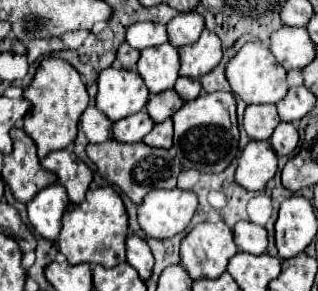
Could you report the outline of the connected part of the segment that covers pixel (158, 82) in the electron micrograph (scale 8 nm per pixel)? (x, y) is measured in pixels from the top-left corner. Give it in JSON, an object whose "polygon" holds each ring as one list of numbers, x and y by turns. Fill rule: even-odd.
{"polygon":[[162,44,140,52,138,74,146,82,150,94,174,88,174,82,178,78,178,68,180,68,178,50,172,44]]}

